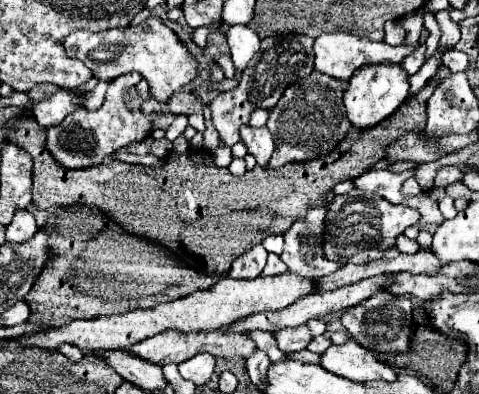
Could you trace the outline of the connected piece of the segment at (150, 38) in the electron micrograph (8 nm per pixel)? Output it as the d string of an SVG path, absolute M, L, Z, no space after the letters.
M148 18L134 28L116 28L100 34L72 32L64 38L64 50L70 58L82 60L98 80L114 80L122 74L138 72L148 82L150 96L158 102L166 102L174 92L194 80L202 68L190 58L176 34L158 18Z

